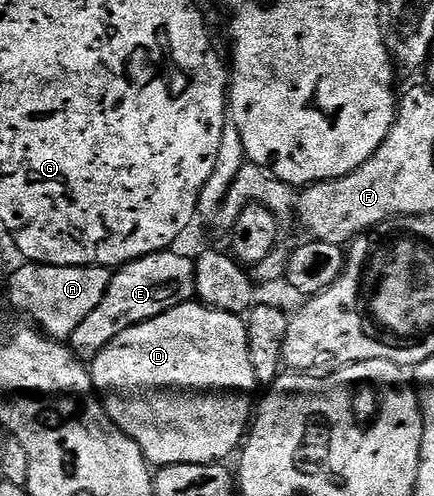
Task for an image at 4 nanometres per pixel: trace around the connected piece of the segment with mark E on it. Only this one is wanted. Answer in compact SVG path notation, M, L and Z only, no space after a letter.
M178 250L156 252L130 264L122 264L113 272L111 286L103 294L103 302L75 326L68 338L68 345L81 358L92 358L100 354L123 330L147 322L175 306L192 301L197 294L195 286L195 260Z

